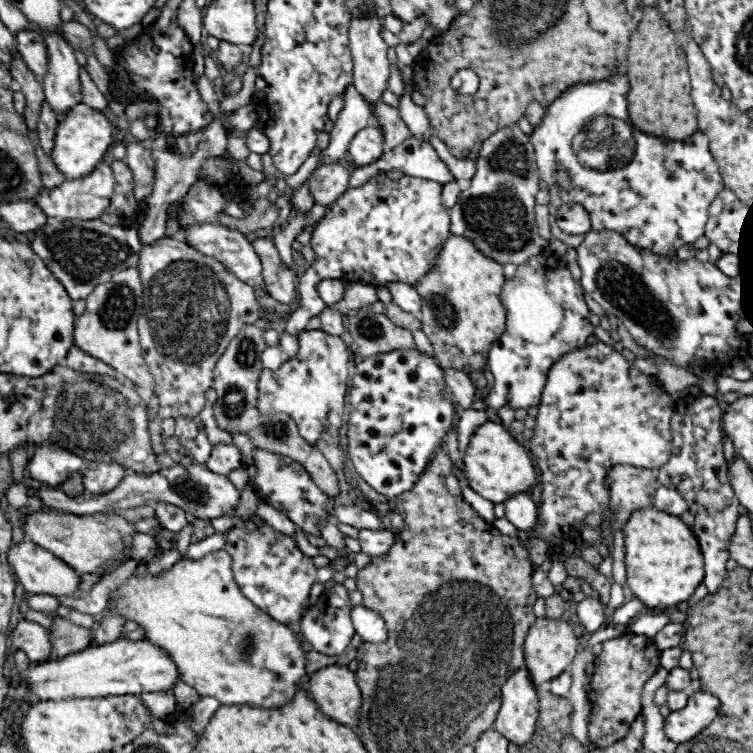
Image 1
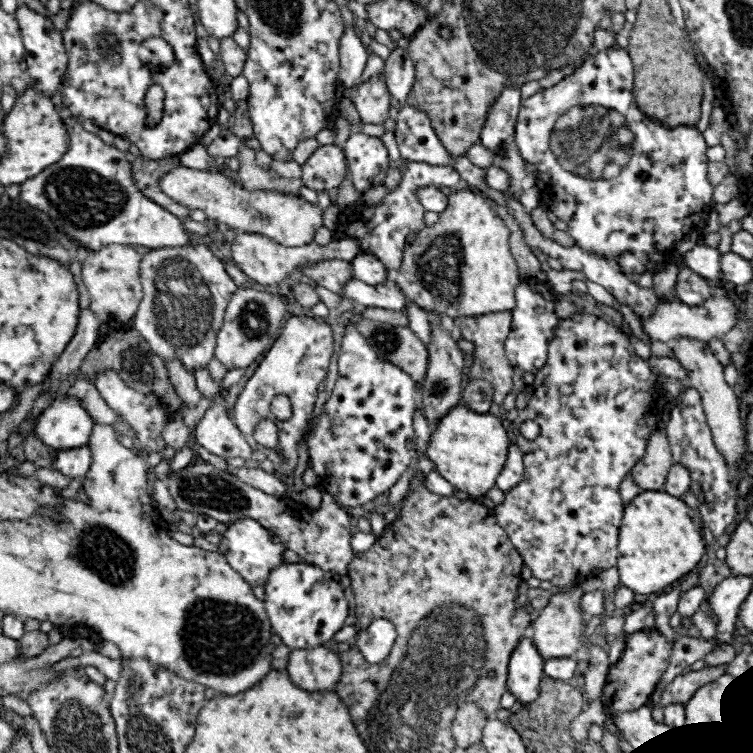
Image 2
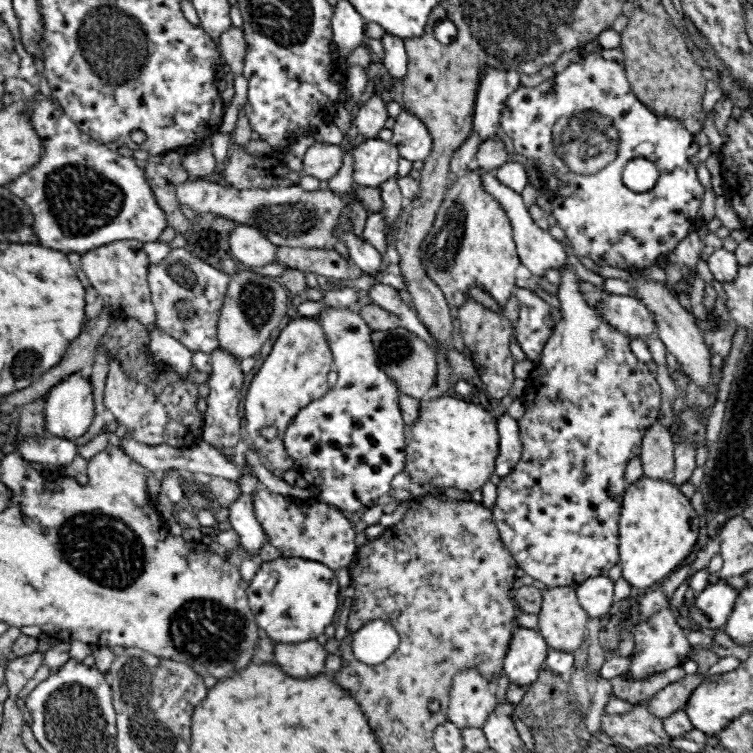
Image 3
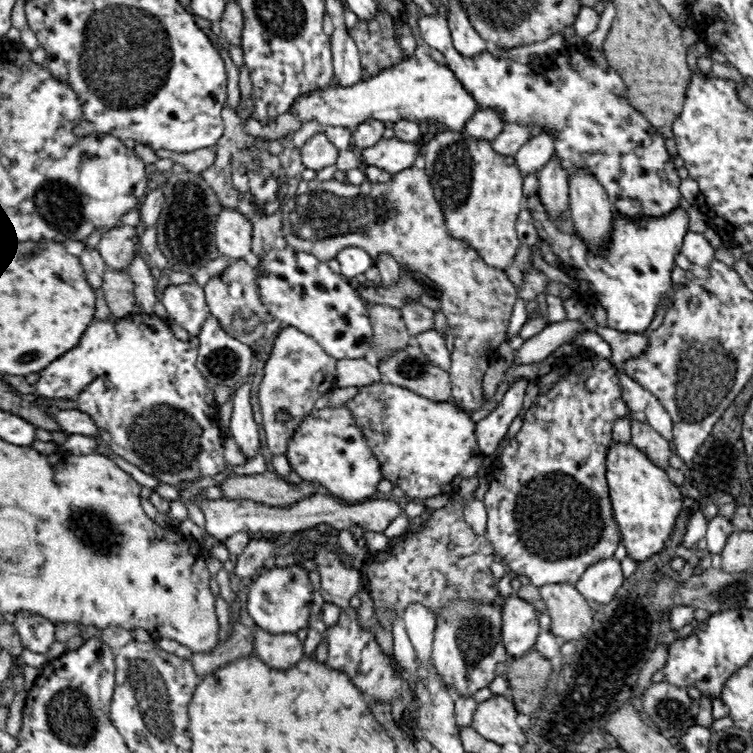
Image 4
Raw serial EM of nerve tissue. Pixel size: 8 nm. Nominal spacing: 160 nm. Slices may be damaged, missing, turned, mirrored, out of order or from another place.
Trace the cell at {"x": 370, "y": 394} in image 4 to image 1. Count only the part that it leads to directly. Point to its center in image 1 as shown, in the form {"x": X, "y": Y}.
{"x": 497, "y": 467}

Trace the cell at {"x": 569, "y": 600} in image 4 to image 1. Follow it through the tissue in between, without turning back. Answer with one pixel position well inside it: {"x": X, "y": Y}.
{"x": 549, "y": 647}

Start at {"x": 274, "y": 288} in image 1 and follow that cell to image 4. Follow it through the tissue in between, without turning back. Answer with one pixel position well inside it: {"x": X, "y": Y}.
{"x": 233, "y": 236}

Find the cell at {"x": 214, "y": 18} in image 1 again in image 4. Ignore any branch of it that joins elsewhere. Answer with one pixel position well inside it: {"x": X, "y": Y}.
{"x": 206, "y": 3}

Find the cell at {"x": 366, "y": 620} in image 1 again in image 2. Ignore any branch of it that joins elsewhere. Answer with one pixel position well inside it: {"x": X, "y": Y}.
{"x": 374, "y": 643}

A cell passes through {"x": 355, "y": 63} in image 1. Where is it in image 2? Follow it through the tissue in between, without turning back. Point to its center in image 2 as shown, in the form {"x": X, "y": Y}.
{"x": 371, "y": 98}

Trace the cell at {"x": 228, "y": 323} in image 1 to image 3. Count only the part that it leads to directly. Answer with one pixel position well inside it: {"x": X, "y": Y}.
{"x": 187, "y": 294}

